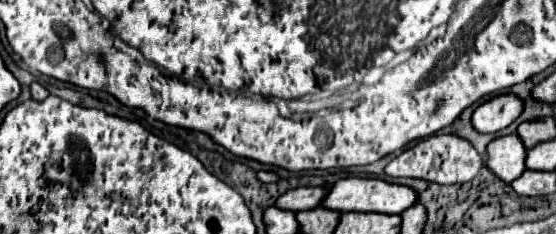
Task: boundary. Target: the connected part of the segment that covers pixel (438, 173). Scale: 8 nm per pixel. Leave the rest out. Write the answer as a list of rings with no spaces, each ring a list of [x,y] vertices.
[[[432,134],[420,140],[416,146],[398,154],[386,166],[384,172],[392,178],[408,176],[408,178],[422,178],[438,184],[462,184],[472,180],[480,172],[480,166],[482,166],[482,156],[468,140],[462,140],[460,136],[454,136],[454,134]]]

